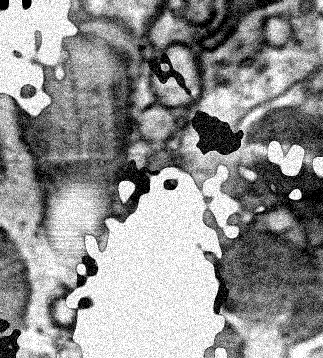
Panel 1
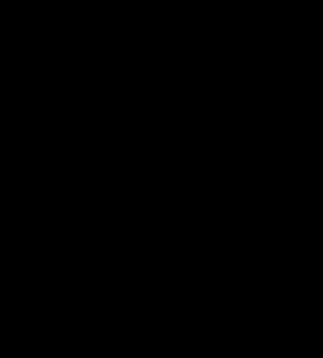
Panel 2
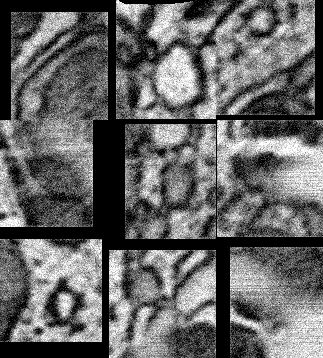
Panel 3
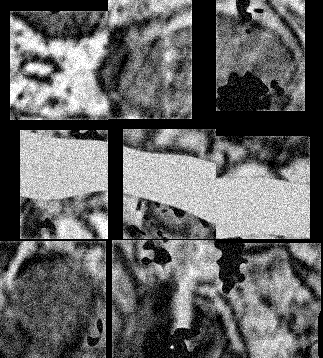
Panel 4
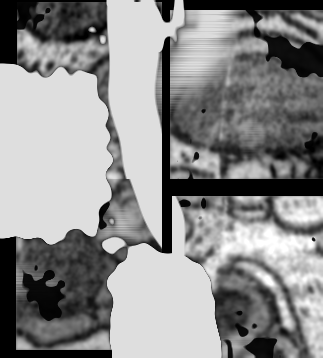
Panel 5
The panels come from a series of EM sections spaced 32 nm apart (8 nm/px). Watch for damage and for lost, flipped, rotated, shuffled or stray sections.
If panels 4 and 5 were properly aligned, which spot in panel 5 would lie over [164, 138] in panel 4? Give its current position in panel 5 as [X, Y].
[177, 158]

